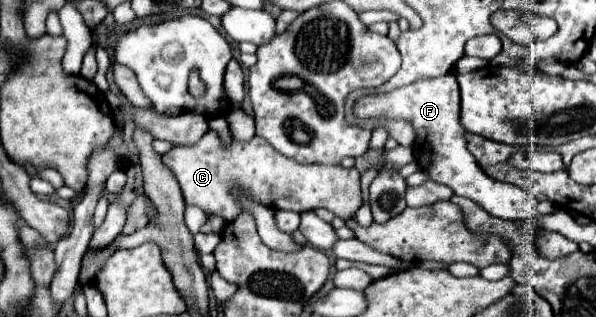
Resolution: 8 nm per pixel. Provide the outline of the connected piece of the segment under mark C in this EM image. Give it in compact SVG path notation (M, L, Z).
M207 131L197 145L175 145L163 155L163 163L171 169L171 173L175 173L185 203L197 205L207 213L217 213L225 221L233 221L241 213L237 201L229 193L233 183L245 187L255 201L275 209L291 209L301 213L325 207L337 217L345 219L361 207L359 171L355 167L345 169L341 165L301 165L281 155L277 149L273 149L273 145L257 135L245 143L233 141L225 149L221 147L217 133Z

